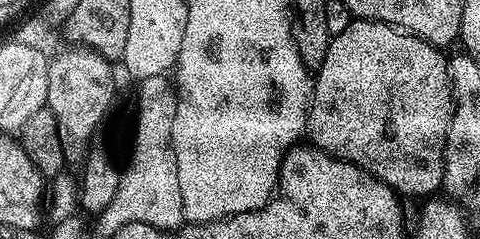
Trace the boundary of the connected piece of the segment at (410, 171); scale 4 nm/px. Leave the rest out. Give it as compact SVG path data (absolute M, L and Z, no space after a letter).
M355 18L348 25L348 29L344 29L344 33L331 38L328 53L324 57L324 61L316 68L316 74L313 76L314 94L310 100L308 116L309 142L325 155L331 155L333 159L344 159L347 163L355 163L357 167L364 169L368 174L384 181L384 185L397 191L399 196L433 196L437 192L434 190L439 190L442 187L442 174L444 173L442 160L446 150L446 134L454 116L454 95L450 92L450 78L446 72L446 61L447 56L439 48L424 41L419 35L411 35L397 27L391 27L389 23L378 23L374 19Z

